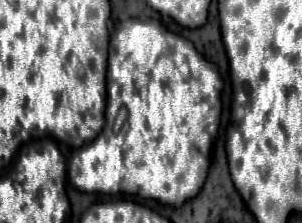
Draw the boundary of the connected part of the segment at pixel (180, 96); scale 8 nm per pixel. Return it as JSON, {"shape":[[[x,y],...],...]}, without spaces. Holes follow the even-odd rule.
{"shape":[[[133,21],[133,29],[115,33],[109,43],[105,127],[95,141],[73,153],[67,169],[69,183],[83,193],[115,195],[123,191],[125,195],[155,199],[171,207],[179,207],[193,199],[207,177],[213,135],[219,129],[221,117],[221,77],[217,69],[209,67],[213,65],[207,63],[189,41],[169,33],[157,21]],[[121,107],[129,111],[129,117],[121,131],[115,135],[111,127]]]}

